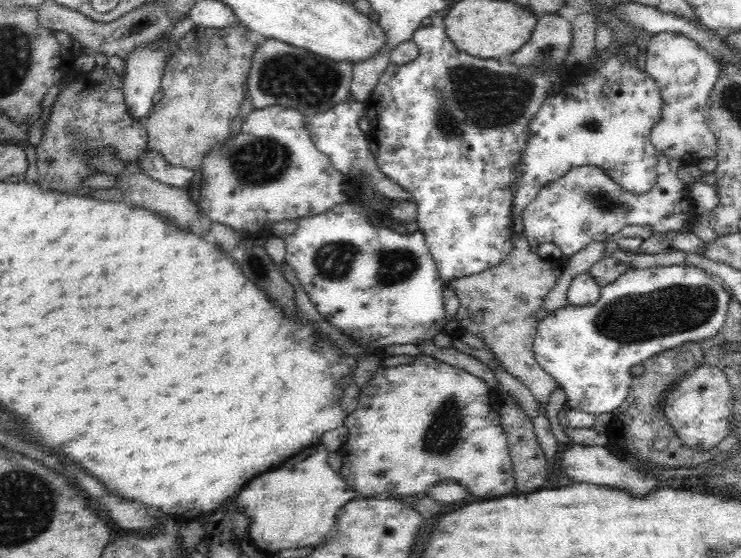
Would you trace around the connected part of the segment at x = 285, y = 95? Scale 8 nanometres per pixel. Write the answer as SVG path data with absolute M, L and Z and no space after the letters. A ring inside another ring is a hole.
M268 39L256 49L251 63L247 88L255 109L278 104L294 108L304 114L304 117L310 118L351 99L354 69L351 61L330 60L284 41Z

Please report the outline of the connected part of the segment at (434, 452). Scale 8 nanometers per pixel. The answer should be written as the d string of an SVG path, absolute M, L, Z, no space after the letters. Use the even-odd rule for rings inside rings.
M420 354L416 361L410 365L398 365L383 368L376 368L374 376L368 380L365 387L359 394L358 404L354 411L348 414L345 425L348 428L348 438L346 444L341 448L342 464L337 469L349 487L354 488L359 497L386 498L386 494L392 496L414 496L419 492L426 492L431 486L438 485L438 482L454 482L470 490L474 496L486 496L486 498L496 498L496 496L506 496L512 494L514 490L514 473L512 473L512 463L507 447L507 438L500 426L499 416L496 410L500 407L500 399L496 396L496 391L488 387L487 382L464 369L456 368L444 361L436 360L435 357Z

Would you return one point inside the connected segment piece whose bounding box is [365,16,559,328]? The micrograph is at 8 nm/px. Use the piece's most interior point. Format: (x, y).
(449, 128)

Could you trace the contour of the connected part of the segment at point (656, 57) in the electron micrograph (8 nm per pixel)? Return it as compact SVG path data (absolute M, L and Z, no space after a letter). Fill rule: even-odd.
M660 32L647 44L645 70L662 93L660 121L651 129L651 142L658 155L679 160L684 165L697 164L700 159L714 157L719 151L715 134L707 128L705 108L714 83L719 79L717 60L694 40L681 32Z

